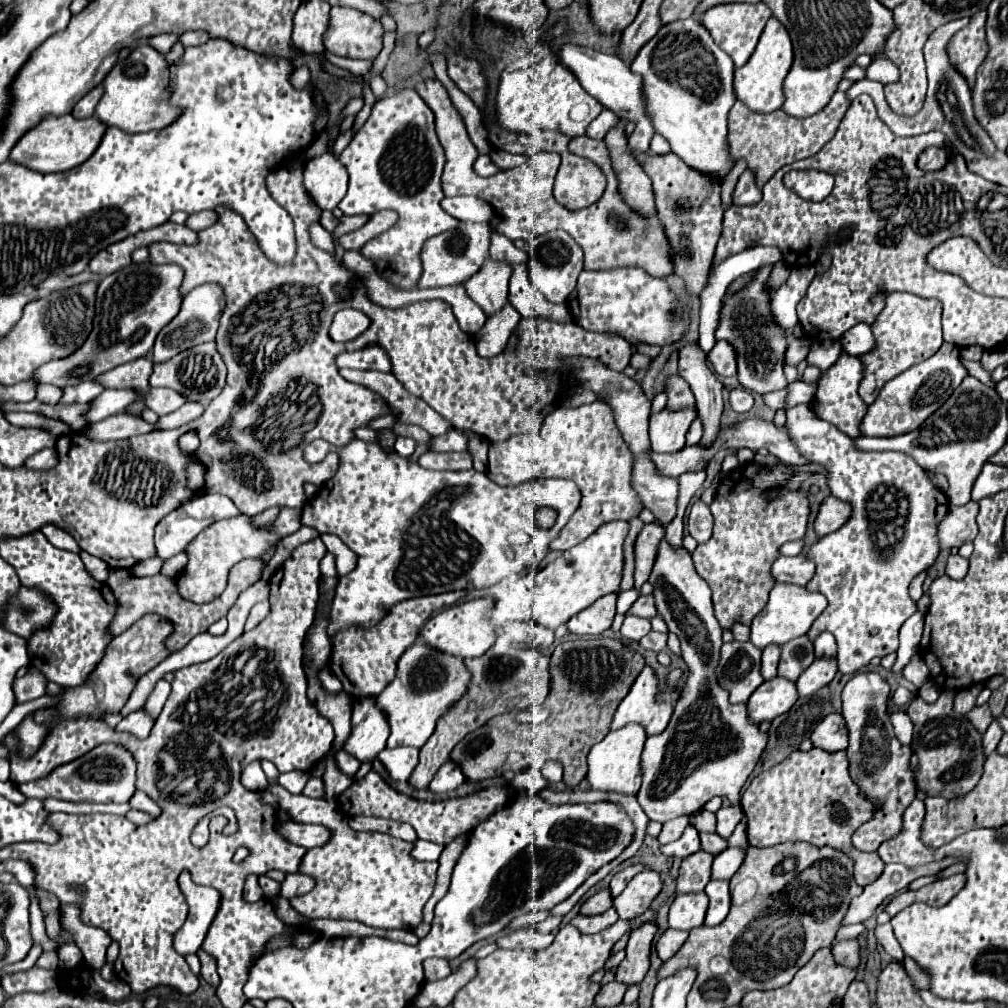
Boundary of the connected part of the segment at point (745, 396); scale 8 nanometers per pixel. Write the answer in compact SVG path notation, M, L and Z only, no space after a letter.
M737 386L737 388L729 390L729 402L735 412L749 412L753 406L753 396L749 390Z

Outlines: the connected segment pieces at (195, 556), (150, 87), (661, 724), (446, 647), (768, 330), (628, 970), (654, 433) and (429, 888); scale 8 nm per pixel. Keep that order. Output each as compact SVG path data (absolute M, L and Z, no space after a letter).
M279 508L279 514L271 526L259 526L251 516L235 516L213 523L199 533L185 548L187 564L177 576L179 594L191 602L211 602L225 588L231 568L245 558L261 558L269 552L281 538L297 532L301 526L301 510L295 508Z
M143 42L137 48L133 48L125 60L119 60L111 68L111 72L105 76L103 98L99 100L99 104L95 108L95 118L101 120L105 126L121 128L123 132L147 132L151 128L167 126L171 120L175 120L175 116L179 116L179 110L171 108L167 104L167 62L155 48L151 48L149 44Z
M649 666L643 668L629 694L619 704L611 730L623 728L625 724L639 724L645 728L647 736L655 736L663 732L669 724L673 708L669 704L657 704L657 678Z
M491 598L471 600L471 602L449 606L445 610L441 610L435 618L427 620L425 626L421 628L419 636L427 646L431 646L439 652L451 654L451 656L459 656L459 658L483 656L495 642L495 628L489 620L485 620L485 614L491 606L493 606Z
M761 266L759 276L743 292L739 292L739 296L735 296L731 304L723 304L721 322L715 332L717 340L731 340L731 344L735 344L735 350L739 352L739 362L745 362L751 370L749 376L763 376L763 372L767 372L767 376L761 380L763 386L759 386L761 394L781 390L787 386L787 380L783 376L783 352L787 346L787 336L783 336L783 332L775 328L775 322L771 320L769 312L769 296L763 296L763 280L767 280L769 272L771 266Z
M655 922L643 924L643 928L637 928L635 932L631 932L627 948L625 948L627 956L617 966L617 972L615 972L617 982L625 986L641 984L641 980L645 978L649 970L649 952L651 952L651 940L655 932L657 932Z
M659 412L651 414L649 438L655 454L675 454L685 448L685 432L697 412Z
M269 786L261 792L261 802L279 806L289 812L295 822L311 822L325 826L331 836L323 846L307 850L301 860L303 874L315 878L315 888L309 894L297 896L291 906L305 918L335 918L357 920L375 928L403 928L413 930L421 924L421 912L433 894L437 882L439 862L421 862L411 856L415 844L381 832L355 832L347 824L347 816L335 802L323 798L307 798L303 794L291 796L285 788Z

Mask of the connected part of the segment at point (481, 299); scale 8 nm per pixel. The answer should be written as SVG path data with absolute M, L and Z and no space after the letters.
M487 260L485 266L465 282L465 290L469 298L479 304L487 316L493 316L509 302L509 276L511 268L507 268L507 264L491 264L491 260Z

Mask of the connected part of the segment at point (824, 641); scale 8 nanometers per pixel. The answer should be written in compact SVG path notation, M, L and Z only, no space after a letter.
M829 632L817 636L813 646L815 646L815 656L817 658L827 658L827 660L837 658L837 644L835 644L835 638Z

